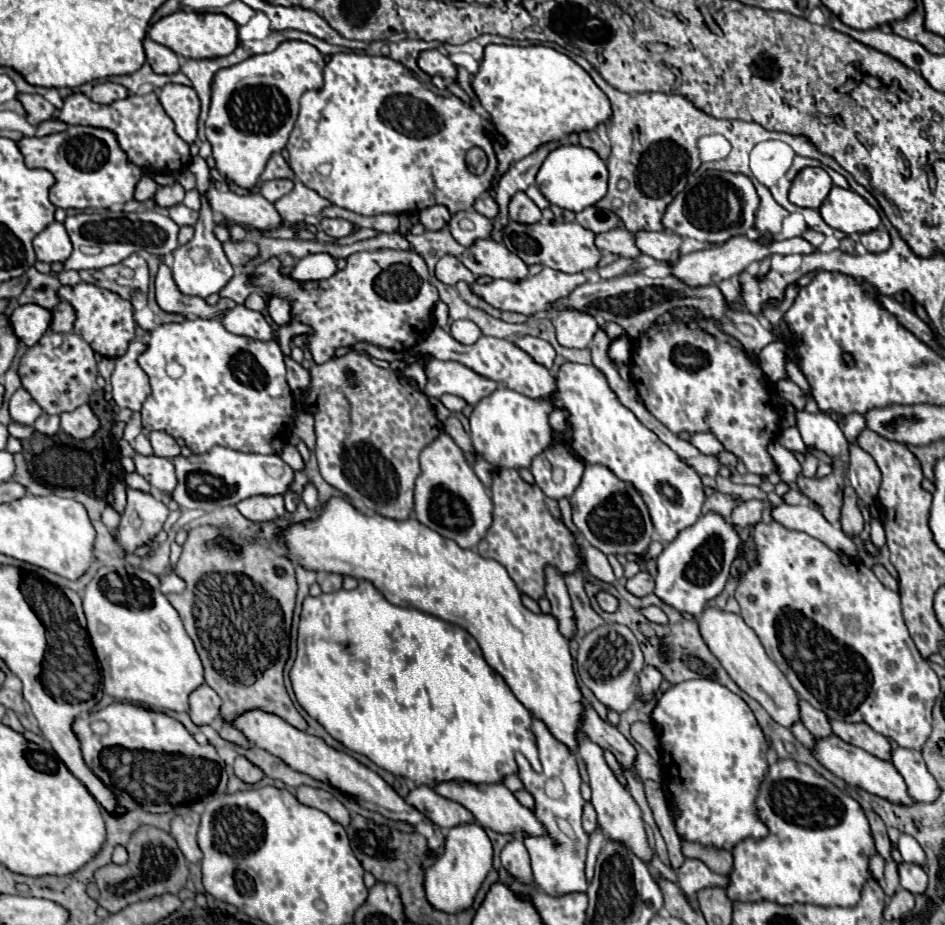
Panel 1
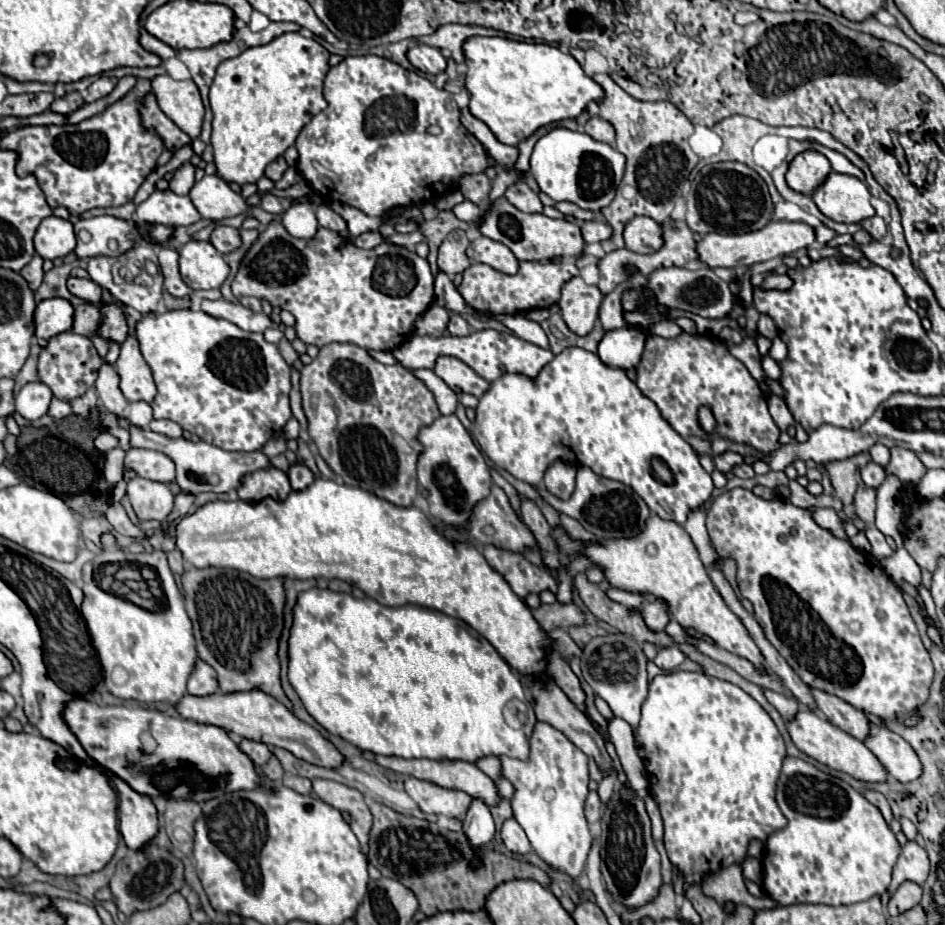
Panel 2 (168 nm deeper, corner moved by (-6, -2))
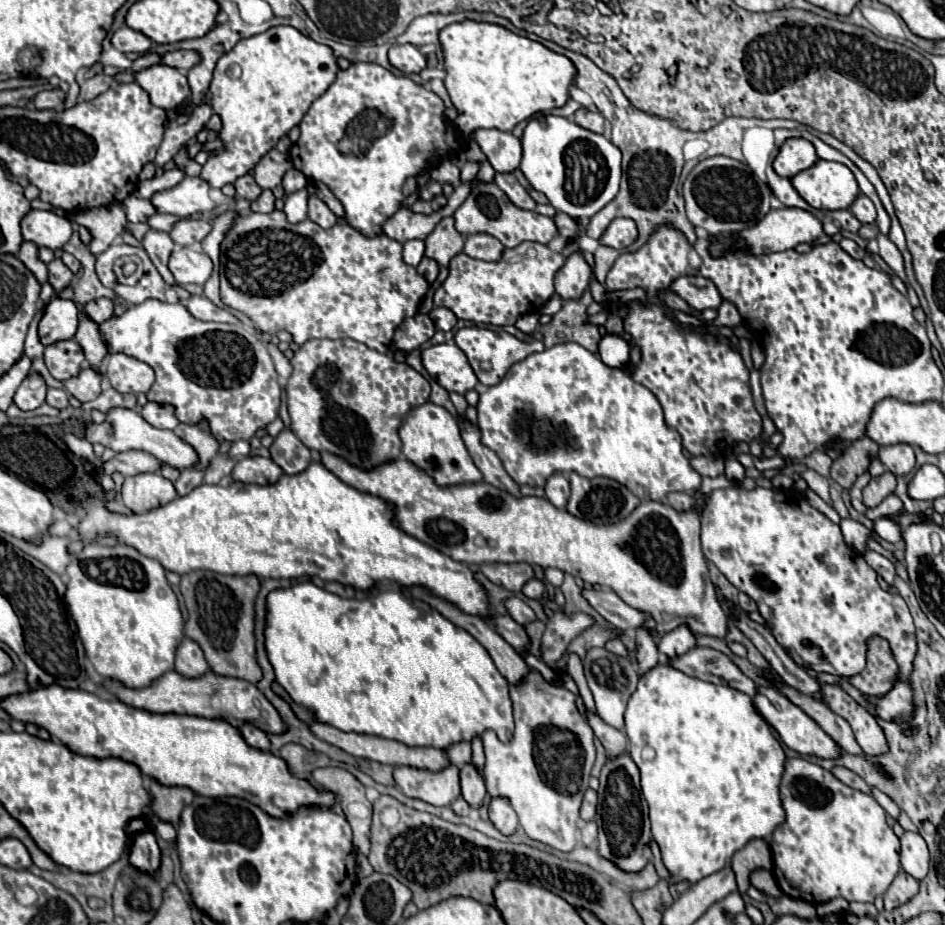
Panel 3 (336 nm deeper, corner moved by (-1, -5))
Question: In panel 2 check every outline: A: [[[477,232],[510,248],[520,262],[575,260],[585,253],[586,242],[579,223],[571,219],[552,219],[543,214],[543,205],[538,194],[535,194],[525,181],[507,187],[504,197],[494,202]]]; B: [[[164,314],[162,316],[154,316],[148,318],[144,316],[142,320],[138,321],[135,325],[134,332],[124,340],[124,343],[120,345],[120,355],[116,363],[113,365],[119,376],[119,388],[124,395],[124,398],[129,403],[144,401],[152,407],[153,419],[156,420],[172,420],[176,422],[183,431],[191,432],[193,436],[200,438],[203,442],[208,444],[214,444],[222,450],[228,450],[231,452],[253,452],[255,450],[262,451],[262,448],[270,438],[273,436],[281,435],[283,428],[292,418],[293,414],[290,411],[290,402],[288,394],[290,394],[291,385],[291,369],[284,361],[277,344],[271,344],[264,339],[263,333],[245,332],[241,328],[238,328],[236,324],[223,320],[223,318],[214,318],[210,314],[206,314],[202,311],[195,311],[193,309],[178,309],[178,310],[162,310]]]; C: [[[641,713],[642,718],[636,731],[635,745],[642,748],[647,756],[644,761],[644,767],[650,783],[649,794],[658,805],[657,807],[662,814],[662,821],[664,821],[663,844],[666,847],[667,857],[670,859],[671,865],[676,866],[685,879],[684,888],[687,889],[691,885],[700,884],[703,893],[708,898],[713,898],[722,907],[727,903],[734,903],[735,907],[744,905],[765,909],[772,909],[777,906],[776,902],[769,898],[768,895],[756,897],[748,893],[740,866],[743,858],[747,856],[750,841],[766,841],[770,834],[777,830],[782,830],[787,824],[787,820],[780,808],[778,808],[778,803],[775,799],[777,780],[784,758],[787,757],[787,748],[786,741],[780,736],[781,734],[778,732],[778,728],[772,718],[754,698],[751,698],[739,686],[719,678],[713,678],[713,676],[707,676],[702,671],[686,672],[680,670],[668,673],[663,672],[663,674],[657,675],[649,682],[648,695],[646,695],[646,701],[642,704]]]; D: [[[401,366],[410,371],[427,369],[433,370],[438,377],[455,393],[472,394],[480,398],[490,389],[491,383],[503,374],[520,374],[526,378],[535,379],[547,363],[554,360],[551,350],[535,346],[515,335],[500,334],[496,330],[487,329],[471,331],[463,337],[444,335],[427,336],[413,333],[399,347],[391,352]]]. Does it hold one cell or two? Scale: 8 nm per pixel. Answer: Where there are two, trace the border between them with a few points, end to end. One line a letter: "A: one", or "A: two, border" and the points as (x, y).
A: two, border (504, 197), (522, 211), (542, 213)
B: two, border (133, 333), (138, 342), (139, 351), (149, 367), (156, 387), (156, 393), (149, 405)
C: two, border (739, 864), (734, 863), (709, 873), (700, 884)
D: two, border (433, 370), (434, 363), (442, 355), (451, 355), (461, 359), (490, 383)

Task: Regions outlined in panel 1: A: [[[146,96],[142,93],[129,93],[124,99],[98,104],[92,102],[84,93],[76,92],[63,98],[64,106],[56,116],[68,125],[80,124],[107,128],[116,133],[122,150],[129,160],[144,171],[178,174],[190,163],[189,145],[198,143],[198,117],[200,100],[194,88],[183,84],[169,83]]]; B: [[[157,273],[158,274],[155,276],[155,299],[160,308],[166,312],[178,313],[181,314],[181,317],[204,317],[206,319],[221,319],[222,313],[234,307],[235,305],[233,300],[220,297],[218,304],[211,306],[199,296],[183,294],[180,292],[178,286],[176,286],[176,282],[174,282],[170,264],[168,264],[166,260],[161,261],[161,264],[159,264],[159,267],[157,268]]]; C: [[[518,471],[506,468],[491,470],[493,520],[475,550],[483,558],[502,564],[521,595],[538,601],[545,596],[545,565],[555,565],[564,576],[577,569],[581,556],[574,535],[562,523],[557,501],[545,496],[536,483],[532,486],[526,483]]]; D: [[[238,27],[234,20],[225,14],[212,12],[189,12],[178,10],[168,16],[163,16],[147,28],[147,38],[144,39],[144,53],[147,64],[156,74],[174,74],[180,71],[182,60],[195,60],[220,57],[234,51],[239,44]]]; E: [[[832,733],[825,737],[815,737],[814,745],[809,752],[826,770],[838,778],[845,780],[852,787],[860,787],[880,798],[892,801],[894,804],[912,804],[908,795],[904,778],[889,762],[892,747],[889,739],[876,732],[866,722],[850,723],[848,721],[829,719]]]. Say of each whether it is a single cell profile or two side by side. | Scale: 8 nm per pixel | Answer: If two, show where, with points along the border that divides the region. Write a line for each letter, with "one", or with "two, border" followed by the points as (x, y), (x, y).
A: two, border (156, 90), (157, 99), (163, 111), (173, 123), (175, 131), (189, 144)
B: one
C: one
D: two, border (147, 37), (169, 47), (182, 59)
E: two, border (833, 733), (845, 741), (853, 743), (888, 761)

